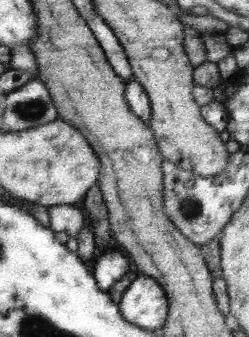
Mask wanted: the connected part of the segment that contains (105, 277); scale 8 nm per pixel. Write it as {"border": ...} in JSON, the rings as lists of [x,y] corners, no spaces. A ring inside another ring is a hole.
{"border":[[[109,250],[102,253],[92,264],[94,278],[97,278],[97,285],[104,293],[109,293],[110,287],[132,267],[131,260],[126,254]]]}

